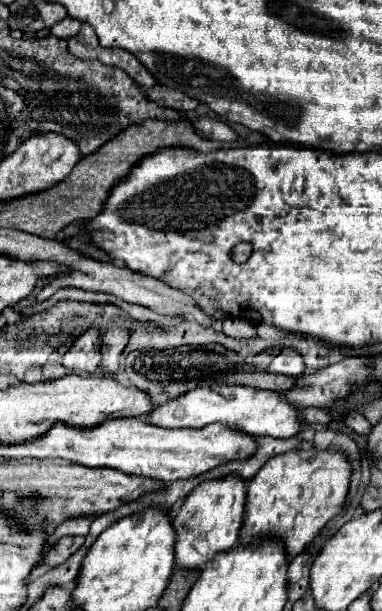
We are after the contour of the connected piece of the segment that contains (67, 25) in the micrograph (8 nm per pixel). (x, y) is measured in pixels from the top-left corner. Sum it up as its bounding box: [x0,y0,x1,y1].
[50,17,82,39]

